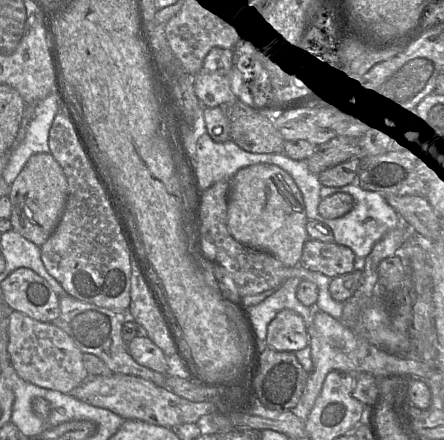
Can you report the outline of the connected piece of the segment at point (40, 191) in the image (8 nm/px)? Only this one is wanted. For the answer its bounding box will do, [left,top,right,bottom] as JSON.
[10,153,68,246]

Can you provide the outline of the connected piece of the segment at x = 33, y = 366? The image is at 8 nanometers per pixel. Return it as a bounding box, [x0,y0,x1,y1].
[7,311,89,394]

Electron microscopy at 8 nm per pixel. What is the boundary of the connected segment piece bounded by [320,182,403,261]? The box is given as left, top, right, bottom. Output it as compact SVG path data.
M356 182L342 187L322 186L321 198L326 198L335 193L348 193L354 199L352 210L343 217L335 219L323 219L333 232L334 242L349 247L357 257L358 261L365 259L371 252L373 246L383 238L389 231L402 224L401 217L387 203L380 193L368 191L361 188Z

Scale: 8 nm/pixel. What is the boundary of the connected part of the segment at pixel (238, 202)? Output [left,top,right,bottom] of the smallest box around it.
[227,164,308,267]

